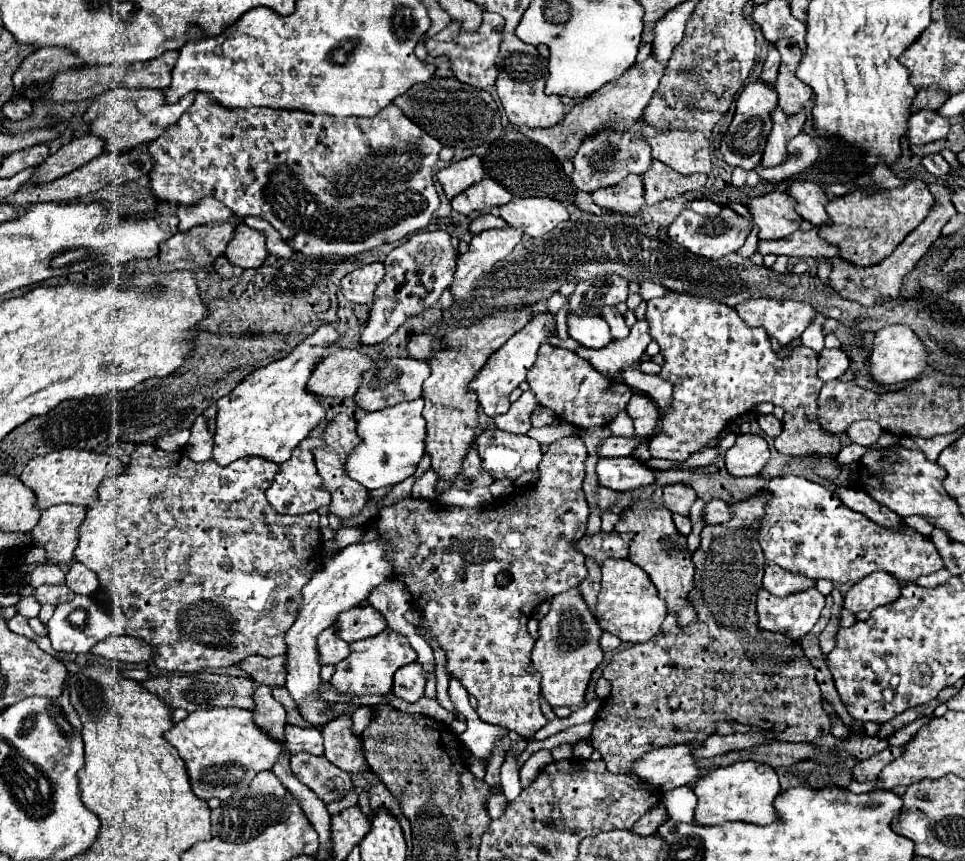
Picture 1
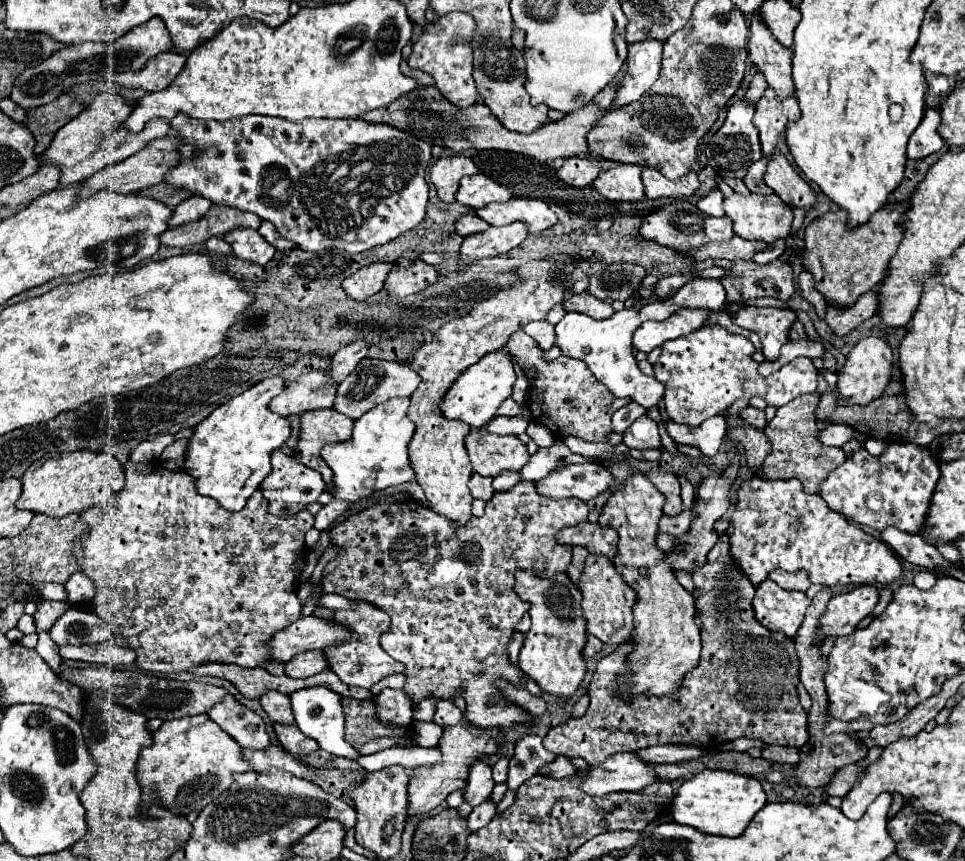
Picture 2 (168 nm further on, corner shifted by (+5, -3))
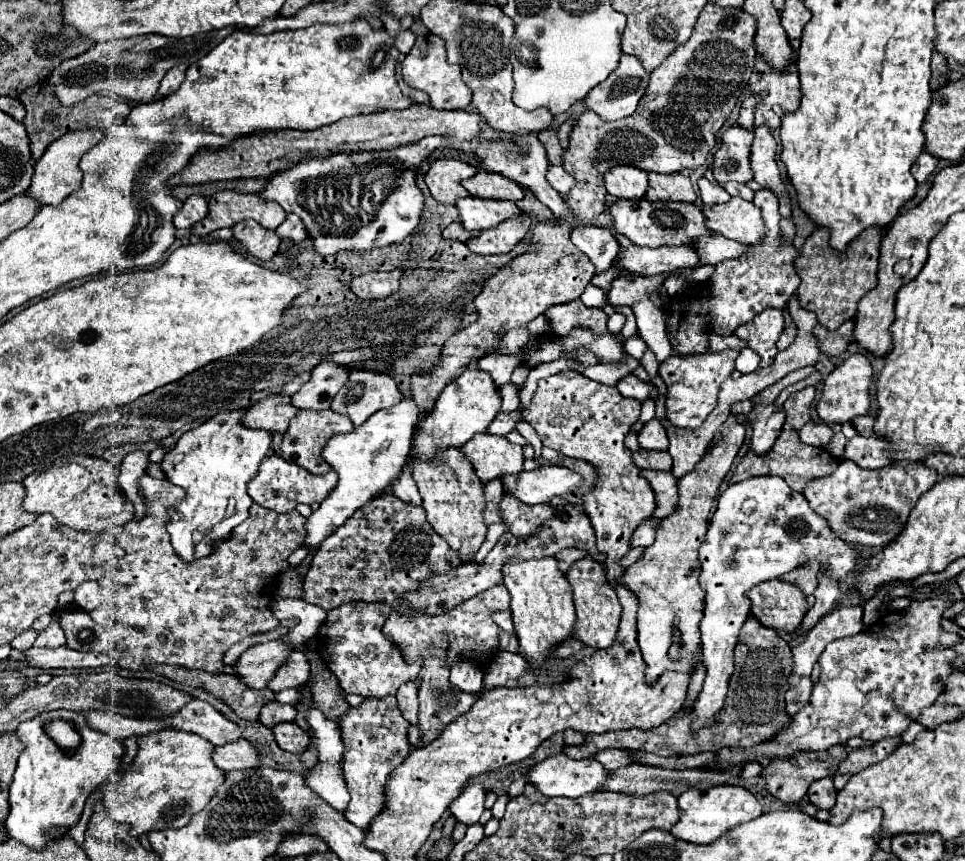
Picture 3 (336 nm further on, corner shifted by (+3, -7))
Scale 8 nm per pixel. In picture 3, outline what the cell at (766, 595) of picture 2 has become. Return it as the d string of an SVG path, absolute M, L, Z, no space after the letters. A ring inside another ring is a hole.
M771 579L753 587L749 591L749 601L753 617L777 633L793 633L807 613L805 593L781 579Z

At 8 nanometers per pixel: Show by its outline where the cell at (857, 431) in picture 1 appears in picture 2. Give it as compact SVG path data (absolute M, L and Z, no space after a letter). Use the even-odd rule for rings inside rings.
M835 423L835 425L827 425L823 431L821 431L821 439L825 445L835 445L835 447L841 447L845 445L847 441L851 441L855 437L855 431L847 425L841 425L841 423Z

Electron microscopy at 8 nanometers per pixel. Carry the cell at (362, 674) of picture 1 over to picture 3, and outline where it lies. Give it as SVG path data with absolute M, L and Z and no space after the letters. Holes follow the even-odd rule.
M347 603L327 611L327 619L317 633L317 651L347 693L361 697L395 695L401 683L417 679L421 663L407 663L401 649L383 635L383 625L393 607L385 603Z

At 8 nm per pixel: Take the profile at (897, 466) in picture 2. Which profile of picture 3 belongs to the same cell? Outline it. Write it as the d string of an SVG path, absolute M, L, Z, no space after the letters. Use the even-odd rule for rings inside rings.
M841 461L835 473L809 481L803 489L803 495L809 501L811 509L821 515L829 523L829 529L833 529L833 533L845 543L885 547L903 531L907 515L917 499L927 493L937 481L939 475L923 463L909 463L907 467L889 465L869 471L857 467L851 461Z

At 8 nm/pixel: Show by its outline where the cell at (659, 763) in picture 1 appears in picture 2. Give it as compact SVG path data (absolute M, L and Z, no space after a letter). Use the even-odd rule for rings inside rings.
M617 753L603 765L579 769L589 773L581 783L581 789L589 795L609 795L613 791L641 791L659 781L655 765L641 759L637 753Z

